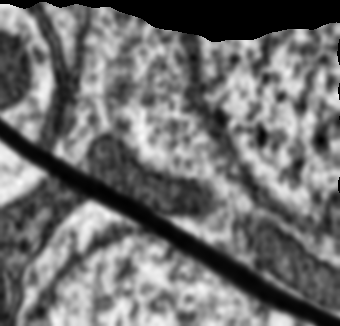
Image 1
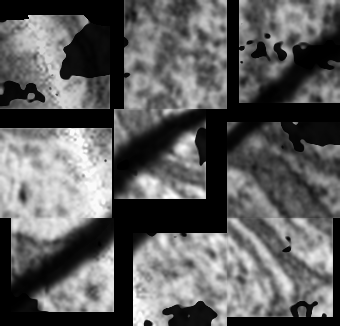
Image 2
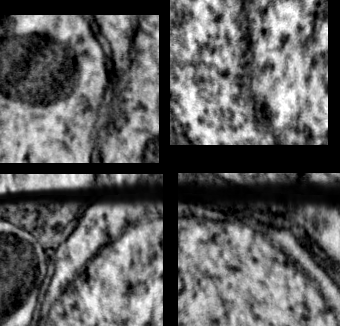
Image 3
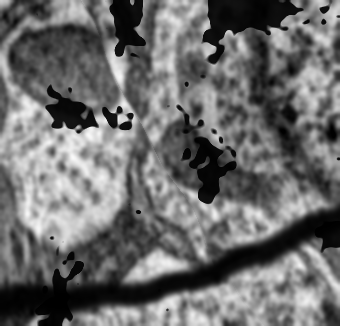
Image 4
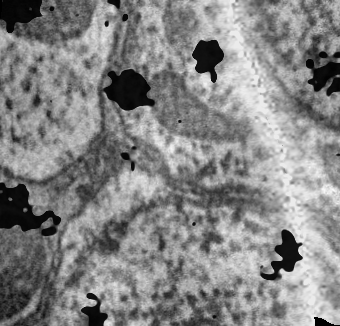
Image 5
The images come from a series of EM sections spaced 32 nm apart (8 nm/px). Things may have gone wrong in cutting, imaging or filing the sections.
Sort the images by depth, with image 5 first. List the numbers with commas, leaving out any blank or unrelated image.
5, 4, 1, 3, 2

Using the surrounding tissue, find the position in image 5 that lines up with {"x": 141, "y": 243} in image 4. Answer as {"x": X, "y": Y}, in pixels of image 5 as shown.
{"x": 113, "y": 162}

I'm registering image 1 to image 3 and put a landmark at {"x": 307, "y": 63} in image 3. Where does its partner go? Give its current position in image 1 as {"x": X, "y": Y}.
{"x": 258, "y": 80}

